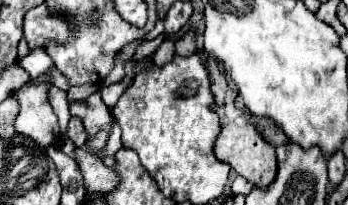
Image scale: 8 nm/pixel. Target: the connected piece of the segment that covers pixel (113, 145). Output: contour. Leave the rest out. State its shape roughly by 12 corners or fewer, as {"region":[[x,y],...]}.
{"region":[[116,120],[112,124],[110,140],[98,156],[112,156],[124,148]]}

